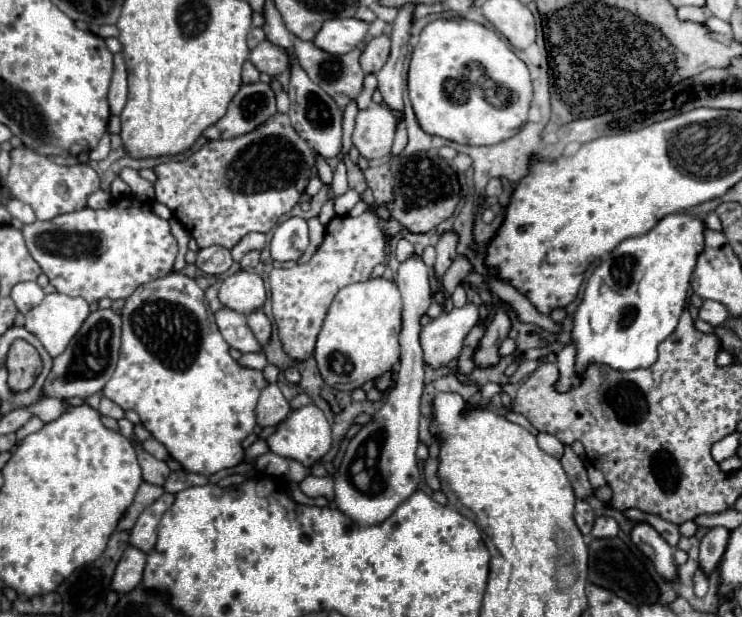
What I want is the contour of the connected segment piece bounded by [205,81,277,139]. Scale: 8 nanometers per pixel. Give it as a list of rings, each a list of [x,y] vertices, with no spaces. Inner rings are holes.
[[[261,81],[243,85],[229,103],[227,115],[205,131],[207,139],[233,139],[265,125],[277,115],[275,91]]]

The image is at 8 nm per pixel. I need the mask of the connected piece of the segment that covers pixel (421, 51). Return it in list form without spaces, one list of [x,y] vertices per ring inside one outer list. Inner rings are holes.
[[[461,17],[435,19],[421,31],[407,87],[421,129],[461,145],[495,145],[513,137],[527,123],[533,97],[527,65],[493,29]]]

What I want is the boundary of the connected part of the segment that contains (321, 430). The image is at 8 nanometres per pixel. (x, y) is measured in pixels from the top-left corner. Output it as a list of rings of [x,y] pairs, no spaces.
[[[307,405],[295,409],[285,421],[281,421],[271,437],[267,437],[267,445],[273,453],[299,461],[303,465],[315,465],[329,449],[331,449],[331,425],[323,411],[317,405]]]

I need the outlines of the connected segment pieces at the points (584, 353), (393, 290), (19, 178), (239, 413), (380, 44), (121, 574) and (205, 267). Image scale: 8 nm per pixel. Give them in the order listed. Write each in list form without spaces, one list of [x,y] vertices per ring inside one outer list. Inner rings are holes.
[[[671,213],[663,217],[649,233],[625,239],[615,251],[607,253],[587,281],[583,301],[573,317],[573,343],[577,347],[575,369],[581,375],[593,361],[611,365],[613,369],[651,367],[657,361],[657,345],[665,341],[677,327],[679,315],[687,303],[691,273],[697,257],[705,247],[705,223],[687,213]]]
[[[379,277],[343,287],[329,307],[315,345],[317,367],[325,383],[341,391],[353,391],[389,371],[399,361],[401,311],[403,301],[393,281]]]
[[[13,147],[9,155],[11,155],[11,169],[7,175],[7,187],[15,199],[33,207],[37,219],[47,221],[55,215],[83,209],[87,197],[99,189],[97,173],[89,165],[63,167],[43,155],[37,155],[27,147]]]
[[[169,273],[141,285],[125,301],[121,317],[121,357],[113,377],[103,387],[103,395],[117,403],[123,411],[133,409],[153,439],[163,443],[185,471],[209,477],[221,469],[237,465],[243,459],[241,441],[255,427],[255,405],[267,381],[261,371],[243,369],[229,355],[229,345],[217,329],[215,317],[209,313],[203,289],[195,283],[195,279],[183,273]]]
[[[387,35],[373,37],[367,43],[365,51],[361,53],[361,67],[363,67],[363,71],[365,73],[377,73],[385,65],[385,61],[389,57],[389,47],[391,47],[391,41],[389,41]]]
[[[127,547],[111,581],[111,589],[117,593],[129,593],[141,583],[145,569],[145,553],[135,547]]]
[[[211,245],[211,247],[199,249],[195,265],[205,275],[221,275],[221,273],[225,273],[233,265],[233,259],[231,259],[231,253],[225,247]]]

